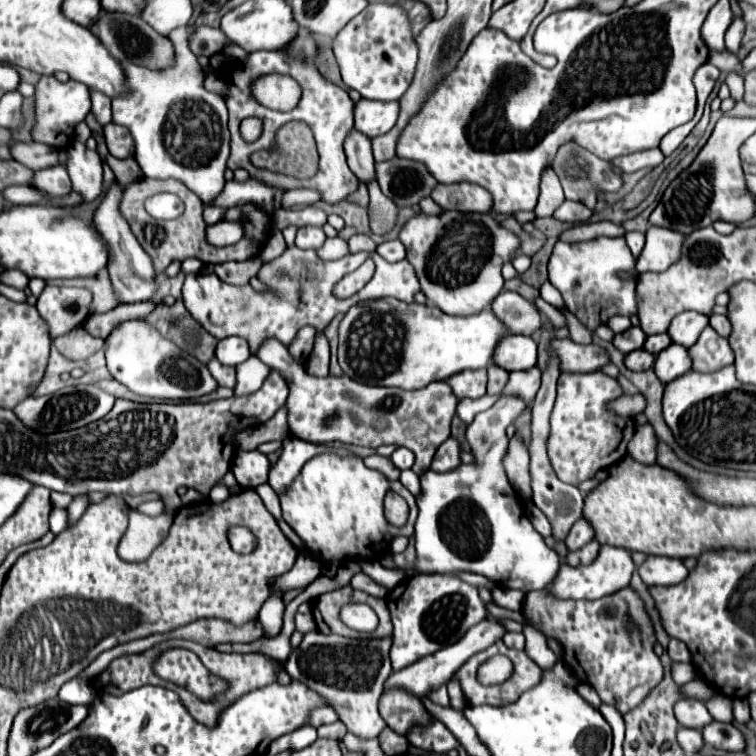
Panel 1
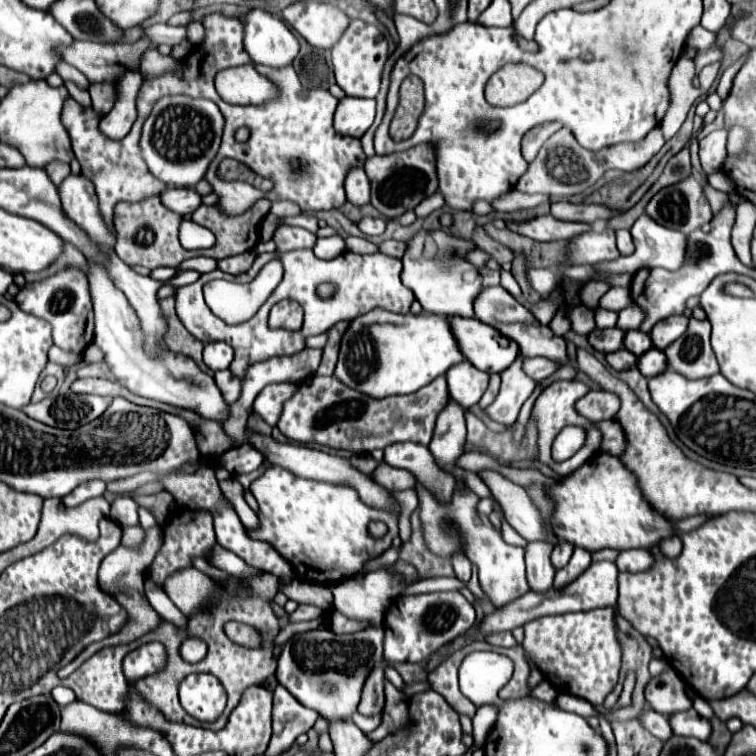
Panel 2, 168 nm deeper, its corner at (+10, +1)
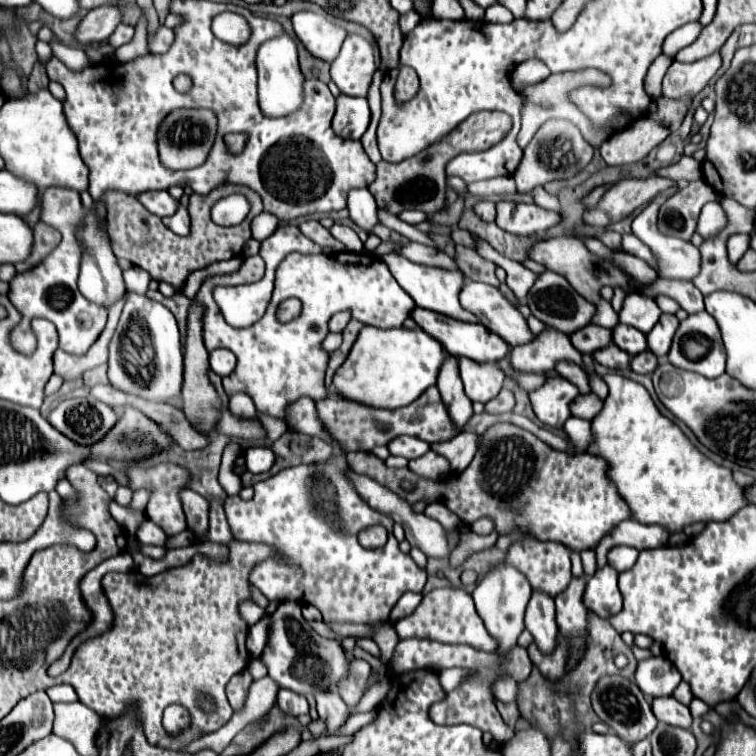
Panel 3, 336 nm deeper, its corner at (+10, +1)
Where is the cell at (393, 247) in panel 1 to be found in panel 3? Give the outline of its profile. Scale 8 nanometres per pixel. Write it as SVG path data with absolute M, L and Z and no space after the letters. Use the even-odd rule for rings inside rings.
M408 242L406 246L402 246L398 250L400 256L412 260L412 262L418 262L418 264L428 264L428 266L438 266L438 268L446 268L446 270L452 270L452 268L458 268L454 264L454 260L444 252L444 250L436 250L436 248L430 248L430 246L424 246L424 244L418 244L418 242Z

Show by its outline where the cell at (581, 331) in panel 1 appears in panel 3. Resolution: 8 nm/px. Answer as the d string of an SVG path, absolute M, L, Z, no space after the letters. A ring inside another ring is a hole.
M604 374L602 380L608 384L610 392L604 400L602 412L592 420L592 428L596 430L596 446L592 446L590 454L602 456L606 462L610 462L608 476L620 490L620 496L628 502L628 506L632 506L638 522L660 524L668 532L682 532L684 526L694 522L728 520L740 508L750 504L744 488L734 482L732 470L714 464L710 458L698 452L696 446L682 434L682 430L658 412L642 384L622 378L620 374Z

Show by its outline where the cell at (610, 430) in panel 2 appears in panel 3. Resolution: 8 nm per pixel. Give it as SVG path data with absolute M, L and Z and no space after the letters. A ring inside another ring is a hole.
M568 418L568 422L564 424L564 432L568 434L568 438L572 440L572 444L580 450L586 452L590 448L590 444L594 442L594 432L590 428L588 420L582 418Z

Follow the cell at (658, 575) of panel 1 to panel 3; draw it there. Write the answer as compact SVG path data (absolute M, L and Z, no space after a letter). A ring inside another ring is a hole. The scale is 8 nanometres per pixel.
M614 546L608 552L608 564L612 568L616 568L618 572L624 572L624 570L630 570L636 564L638 554L640 552L636 548L630 548L630 546Z

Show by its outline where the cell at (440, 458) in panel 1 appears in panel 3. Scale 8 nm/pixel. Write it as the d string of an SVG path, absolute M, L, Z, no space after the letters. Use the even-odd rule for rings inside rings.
M448 356L448 362L444 362L444 366L440 370L440 378L438 378L436 386L442 394L442 400L448 408L448 414L450 414L454 428L462 430L466 426L466 422L472 418L472 402L464 394L456 358Z

